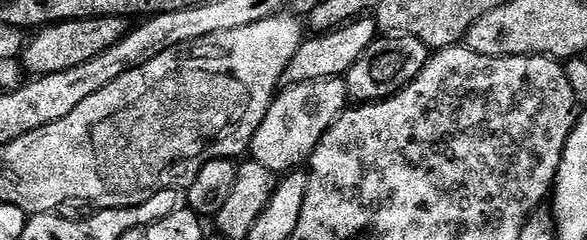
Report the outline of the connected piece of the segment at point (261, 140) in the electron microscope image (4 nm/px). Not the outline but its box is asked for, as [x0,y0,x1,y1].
[249,76,349,174]

